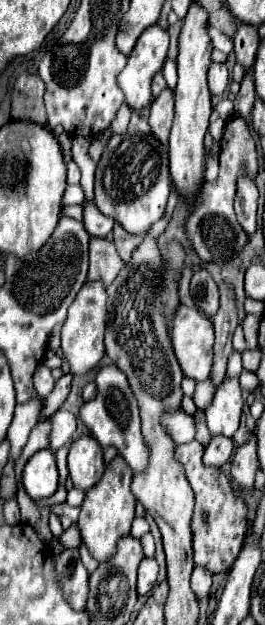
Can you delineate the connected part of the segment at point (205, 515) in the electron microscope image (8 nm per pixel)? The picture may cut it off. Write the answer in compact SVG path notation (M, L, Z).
M198 441L188 445L178 445L174 449L174 459L184 467L186 479L194 491L194 515L192 515L192 549L194 549L194 565L208 569L212 575L230 571L234 559L242 549L242 541L246 535L246 501L236 495L232 481L220 469L204 469L202 465L204 447Z

